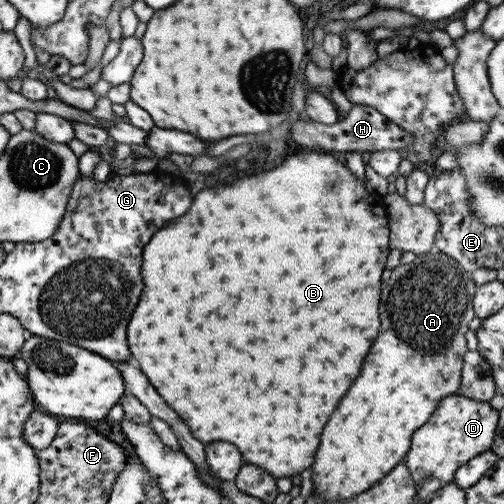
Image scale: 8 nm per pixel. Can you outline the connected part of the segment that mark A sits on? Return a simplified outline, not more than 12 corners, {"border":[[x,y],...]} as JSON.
{"border":[[417,255],[320,436],[312,494],[343,502],[405,458],[460,388],[471,273]]}

